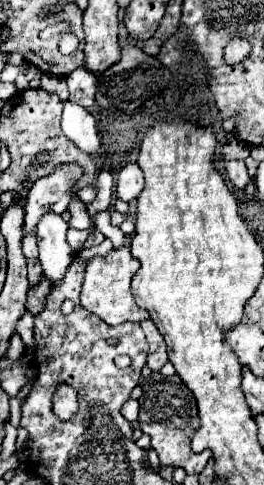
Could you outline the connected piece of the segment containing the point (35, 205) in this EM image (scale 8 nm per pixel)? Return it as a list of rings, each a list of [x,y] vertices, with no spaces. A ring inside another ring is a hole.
[[[58,164],[52,174],[36,180],[28,192],[26,198],[26,220],[24,220],[24,230],[30,230],[32,234],[36,232],[34,226],[46,210],[54,210],[62,214],[68,210],[70,202],[74,200],[74,184],[82,178],[82,168],[78,164]]]

